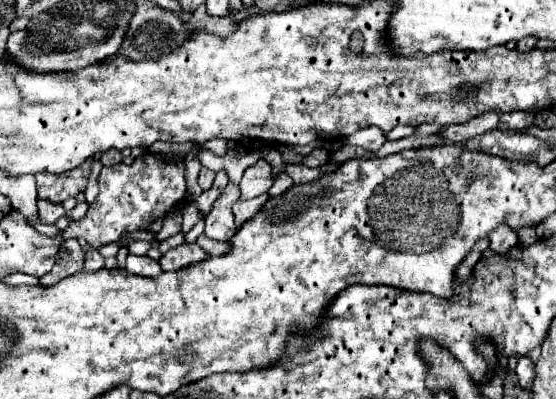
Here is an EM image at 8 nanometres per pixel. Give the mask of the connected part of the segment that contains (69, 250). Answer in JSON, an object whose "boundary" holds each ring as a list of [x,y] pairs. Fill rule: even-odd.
{"boundary":[[[64,240],[60,246],[60,252],[56,256],[54,268],[40,278],[42,286],[52,286],[66,276],[72,276],[84,268],[84,252],[78,244],[78,240]]]}

